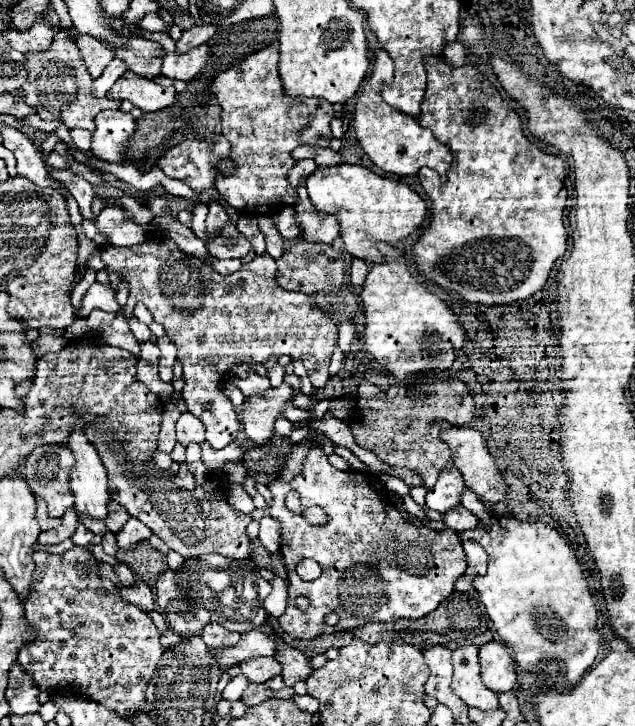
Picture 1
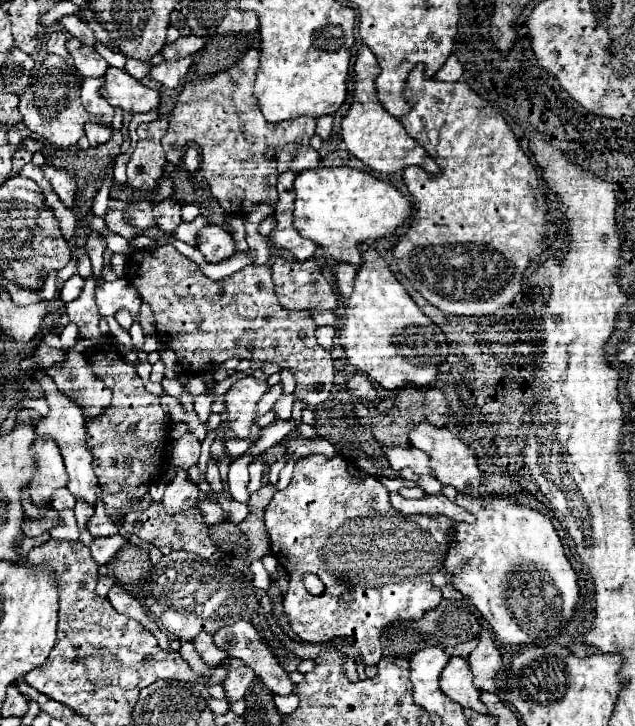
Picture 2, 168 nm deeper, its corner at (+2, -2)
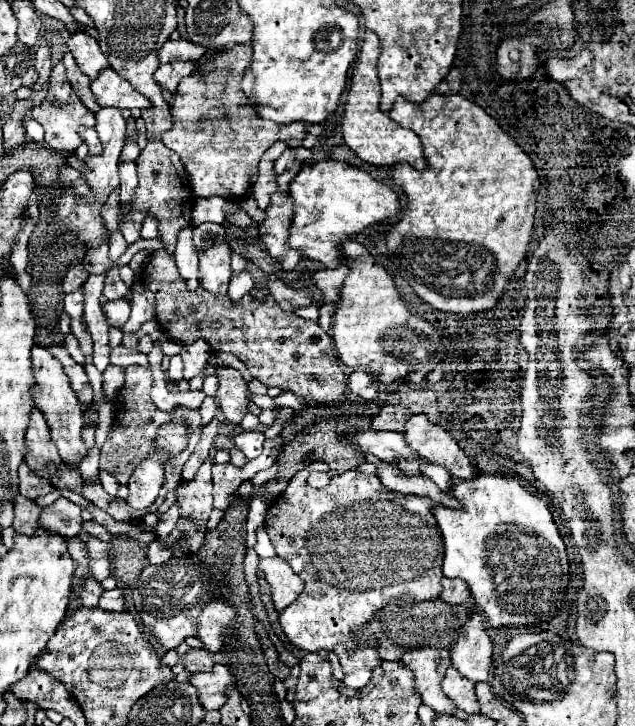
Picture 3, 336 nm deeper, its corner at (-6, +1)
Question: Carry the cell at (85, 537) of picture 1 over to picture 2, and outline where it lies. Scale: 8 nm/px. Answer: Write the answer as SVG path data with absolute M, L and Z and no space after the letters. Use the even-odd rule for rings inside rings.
M73 510L59 512L59 518L61 518L61 524L55 526L49 534L57 540L73 540L73 542L79 540L79 526L77 526Z

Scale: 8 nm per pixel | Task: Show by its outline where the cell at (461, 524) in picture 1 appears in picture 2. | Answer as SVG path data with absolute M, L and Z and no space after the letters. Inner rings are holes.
M391 494L391 504L401 514L445 514L455 522L473 522L473 516L459 508L457 504L449 502L447 496L425 496L421 500L405 500L399 494Z

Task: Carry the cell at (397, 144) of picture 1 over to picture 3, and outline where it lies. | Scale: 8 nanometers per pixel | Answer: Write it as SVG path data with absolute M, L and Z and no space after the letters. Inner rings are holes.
M367 31L363 37L363 45L357 55L357 61L353 65L351 87L349 87L345 107L343 107L343 117L341 117L343 141L347 143L349 149L353 149L357 153L359 159L363 159L367 163L373 163L379 167L391 167L397 161L405 161L413 169L421 171L421 169L425 169L425 157L423 157L421 141L417 139L417 135L409 129L403 129L395 121L391 121L387 113L379 111L379 97L381 97L379 77L377 77L379 53L381 53L379 37L371 31Z

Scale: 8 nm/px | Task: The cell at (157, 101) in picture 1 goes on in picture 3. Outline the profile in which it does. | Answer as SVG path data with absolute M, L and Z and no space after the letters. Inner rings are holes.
M105 67L95 81L91 81L91 91L101 107L117 109L147 109L149 99L133 89L131 83L121 79L111 67Z

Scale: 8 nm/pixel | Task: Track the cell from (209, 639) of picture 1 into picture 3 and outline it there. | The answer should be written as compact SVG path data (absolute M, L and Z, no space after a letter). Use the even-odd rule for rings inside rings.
M187 649L183 655L183 665L189 673L199 673L199 671L211 671L213 669L213 653L205 649Z

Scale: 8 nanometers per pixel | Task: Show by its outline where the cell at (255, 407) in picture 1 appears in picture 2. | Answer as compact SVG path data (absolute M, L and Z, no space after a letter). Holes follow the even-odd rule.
M245 374L225 394L229 428L237 434L237 438L249 438L257 416L257 402L265 392L269 392L267 380L259 382L251 374Z

